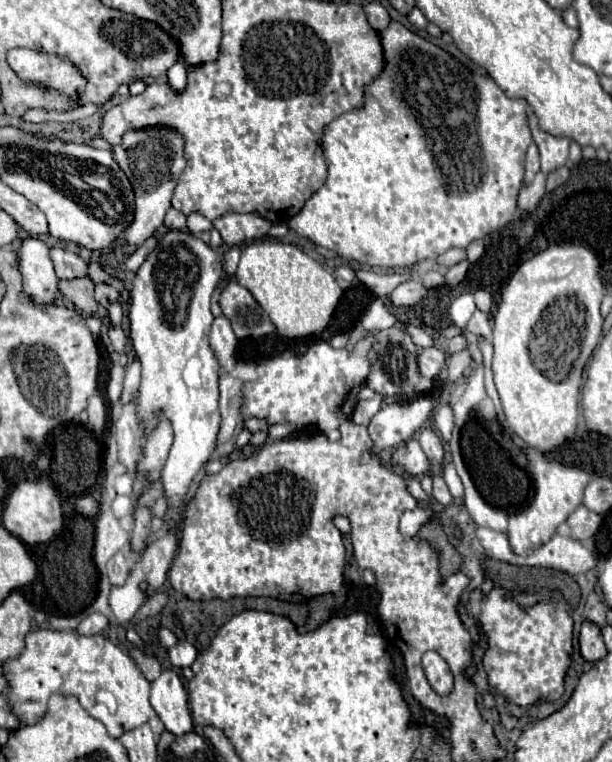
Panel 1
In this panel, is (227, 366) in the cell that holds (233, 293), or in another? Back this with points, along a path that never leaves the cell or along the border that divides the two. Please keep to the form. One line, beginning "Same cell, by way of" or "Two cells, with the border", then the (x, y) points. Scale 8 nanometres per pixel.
Two cells, with the border (222, 316), (225, 316), (227, 319), (229, 319), (235, 337), (237, 337), (237, 339), (239, 340)

